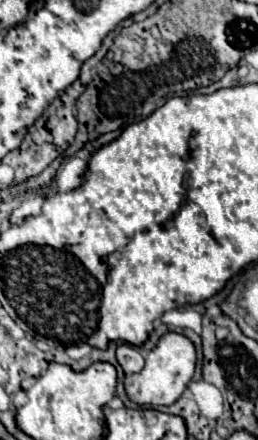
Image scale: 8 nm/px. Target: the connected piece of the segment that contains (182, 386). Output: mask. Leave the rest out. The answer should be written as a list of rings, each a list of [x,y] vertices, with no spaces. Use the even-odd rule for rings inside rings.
[[[164,334],[158,346],[148,354],[146,366],[138,374],[128,374],[124,380],[128,398],[136,404],[144,406],[170,406],[174,404],[182,392],[188,388],[196,368],[196,348],[194,344],[182,334]]]

